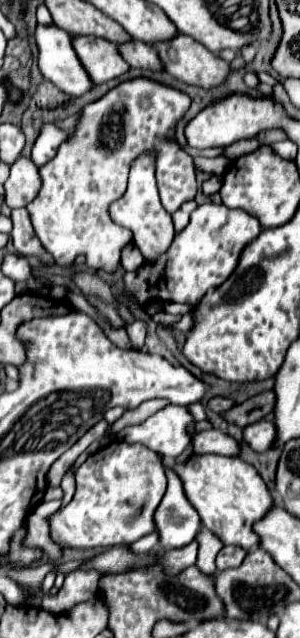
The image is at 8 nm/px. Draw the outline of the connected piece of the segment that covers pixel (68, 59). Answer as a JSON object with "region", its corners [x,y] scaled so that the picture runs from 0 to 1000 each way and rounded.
{"region":[[[147,42],[120,45],[127,67],[127,105],[140,118],[173,127],[200,143],[273,152],[320,133],[293,124],[280,102],[253,92],[253,80],[240,80],[240,61],[200,42]]]}

